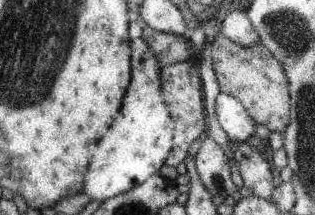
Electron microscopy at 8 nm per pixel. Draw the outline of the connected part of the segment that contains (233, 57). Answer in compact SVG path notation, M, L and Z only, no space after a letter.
M221 33L210 45L213 69L222 92L228 92L242 102L252 119L266 125L270 131L284 131L290 119L289 81L282 64L262 45L245 48Z

